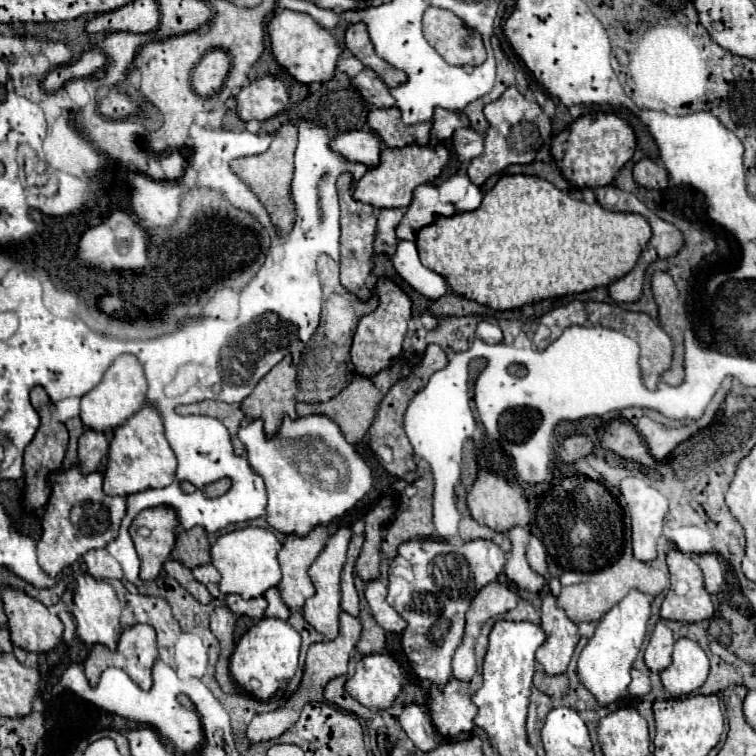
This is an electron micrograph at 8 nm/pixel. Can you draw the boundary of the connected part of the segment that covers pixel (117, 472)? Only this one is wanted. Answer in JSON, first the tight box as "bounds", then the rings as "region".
{"bounds":[103,402,177,496],"region":[[[145,402],[145,406],[137,414],[133,414],[123,426],[115,428],[113,432],[103,490],[109,496],[125,496],[147,488],[165,488],[173,482],[175,468],[177,460],[169,442],[165,440],[163,420],[157,408],[151,402]]]}

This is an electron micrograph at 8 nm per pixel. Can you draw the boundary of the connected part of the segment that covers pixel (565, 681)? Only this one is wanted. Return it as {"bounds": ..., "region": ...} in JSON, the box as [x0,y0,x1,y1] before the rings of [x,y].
{"bounds":[533,672,569,698],"region":[[[537,672],[533,678],[533,684],[551,698],[563,698],[569,690],[569,678],[565,674],[547,676],[545,672]]]}

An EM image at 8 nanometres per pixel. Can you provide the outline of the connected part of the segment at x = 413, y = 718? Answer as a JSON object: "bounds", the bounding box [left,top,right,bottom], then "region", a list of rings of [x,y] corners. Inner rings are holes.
{"bounds":[399,704,437,752],"region":[[[409,704],[399,716],[399,722],[405,734],[409,734],[409,740],[417,746],[417,750],[429,752],[437,748],[437,730],[431,718],[417,704]]]}

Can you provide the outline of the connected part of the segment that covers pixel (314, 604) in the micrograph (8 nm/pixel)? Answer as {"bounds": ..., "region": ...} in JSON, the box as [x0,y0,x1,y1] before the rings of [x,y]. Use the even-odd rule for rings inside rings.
{"bounds":[303,528,353,640],"region":[[[339,528],[327,542],[325,550],[317,556],[317,560],[309,568],[309,576],[315,584],[315,596],[311,596],[305,606],[303,606],[303,618],[309,622],[317,632],[321,632],[325,638],[333,640],[339,634],[339,614],[341,614],[341,572],[345,566],[345,556],[347,556],[347,546],[351,540],[353,532],[351,528]]]}

